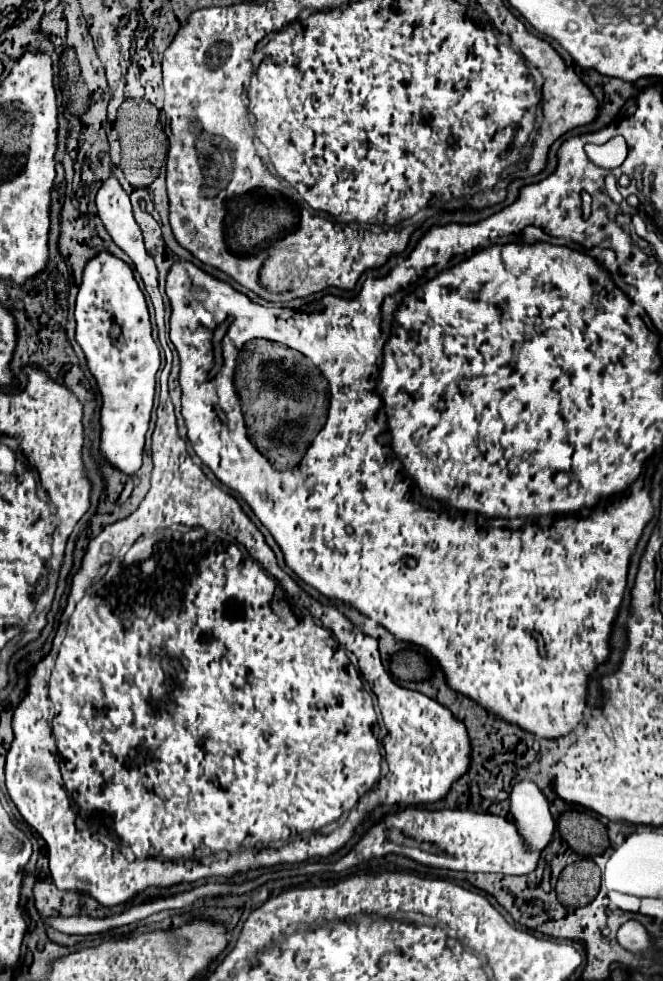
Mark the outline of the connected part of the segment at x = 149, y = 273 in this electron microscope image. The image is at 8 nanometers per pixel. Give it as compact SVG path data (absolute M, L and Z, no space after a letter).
M109 177L103 187L99 189L97 193L97 209L99 209L99 217L105 225L105 229L109 231L113 243L117 247L121 247L133 261L133 267L137 269L137 273L141 275L143 279L143 285L153 301L153 307L155 307L155 317L157 317L157 325L159 325L159 333L165 331L165 307L163 307L163 297L161 297L161 291L159 291L159 283L157 283L157 267L155 267L155 261L153 257L145 251L143 247L143 237L141 237L141 229L139 225L135 223L133 219L133 211L131 211L131 201L129 201L129 195L123 191L123 187L119 185L119 181L115 177Z

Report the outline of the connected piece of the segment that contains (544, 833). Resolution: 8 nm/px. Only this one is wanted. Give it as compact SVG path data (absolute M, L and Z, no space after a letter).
M527 779L513 787L509 798L517 829L521 829L523 837L529 837L529 849L543 851L555 833L555 819L549 813L547 799L537 785Z

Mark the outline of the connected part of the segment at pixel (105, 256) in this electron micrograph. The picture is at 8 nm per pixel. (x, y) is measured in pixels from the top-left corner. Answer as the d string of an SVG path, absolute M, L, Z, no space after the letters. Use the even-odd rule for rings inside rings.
M99 253L91 259L83 273L83 283L77 293L75 303L75 321L77 321L77 343L81 345L89 371L97 379L99 391L103 395L101 409L101 453L123 473L135 473L141 467L145 433L149 429L153 397L155 397L155 375L159 371L159 348L152 337L152 327L145 297L133 279L133 271L121 259L111 253ZM113 323L119 325L119 335L113 339Z

